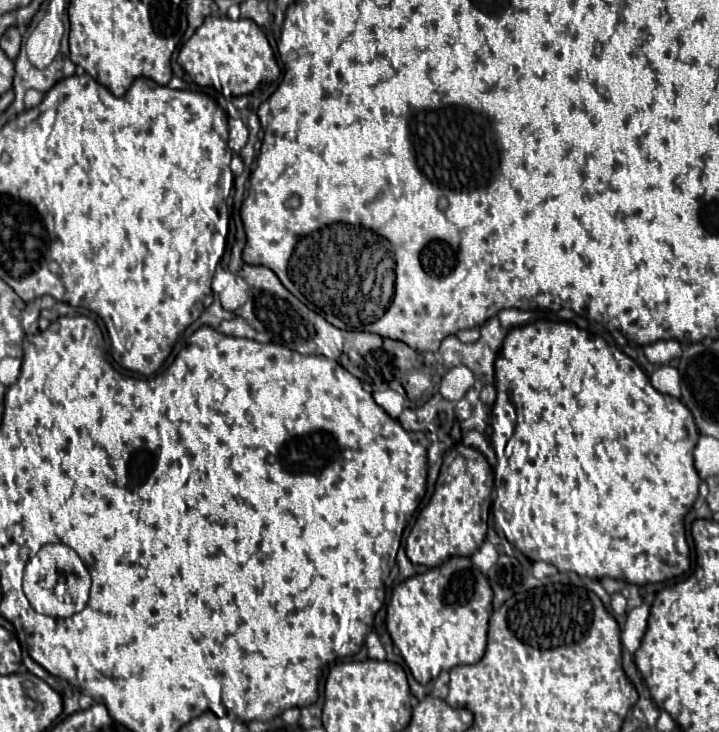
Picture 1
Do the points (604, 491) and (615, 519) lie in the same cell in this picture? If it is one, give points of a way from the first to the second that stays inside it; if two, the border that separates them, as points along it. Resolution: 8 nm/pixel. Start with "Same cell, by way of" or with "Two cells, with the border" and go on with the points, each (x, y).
Same cell, by way of (609, 503)

